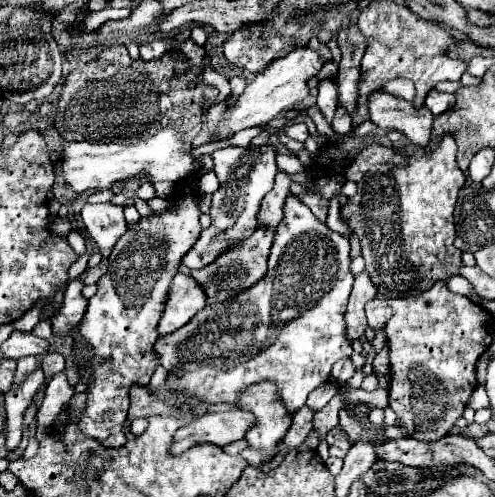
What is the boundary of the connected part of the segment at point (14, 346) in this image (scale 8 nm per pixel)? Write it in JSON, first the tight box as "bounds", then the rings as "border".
{"bounds":[2,332,50,360],"border":[[[12,332],[10,338],[2,344],[2,352],[12,360],[18,360],[22,356],[44,356],[46,352],[50,352],[50,342],[36,338],[30,332]]]}

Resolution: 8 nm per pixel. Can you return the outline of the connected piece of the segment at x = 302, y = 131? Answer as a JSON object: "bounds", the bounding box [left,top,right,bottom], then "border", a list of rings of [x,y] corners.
{"bounds":[284,124,308,142],"border":[[[296,124],[296,126],[290,126],[290,128],[284,128],[284,132],[286,132],[290,138],[300,140],[300,142],[304,142],[304,140],[308,138],[308,128],[306,128],[306,124]]]}

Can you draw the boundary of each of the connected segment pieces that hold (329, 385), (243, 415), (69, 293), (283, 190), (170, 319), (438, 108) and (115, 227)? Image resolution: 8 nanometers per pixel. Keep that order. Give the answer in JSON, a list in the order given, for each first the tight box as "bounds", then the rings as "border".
[{"bounds":[307,382,337,410],"border":[[[327,382],[312,391],[307,398],[307,405],[313,410],[321,410],[337,393],[337,385],[333,382]]]},{"bounds":[170,410,254,454],"border":[[[230,410],[218,414],[204,414],[190,424],[182,426],[174,434],[174,442],[170,446],[170,454],[182,454],[186,448],[196,444],[214,444],[226,446],[244,438],[246,430],[254,424],[254,416],[244,410]]]},{"bounds":[52,272,88,334],"border":[[[82,272],[78,278],[74,278],[66,292],[64,292],[64,304],[60,308],[60,312],[52,318],[52,328],[55,334],[65,334],[65,322],[76,322],[84,316],[86,312],[86,306],[88,306],[88,300],[82,296],[82,278],[84,278],[86,272]]]},{"bounds":[258,172,292,230],"border":[[[284,172],[276,174],[274,188],[262,200],[262,206],[258,212],[258,226],[276,230],[276,226],[282,222],[282,216],[284,216],[284,200],[290,194],[290,190],[288,190],[290,184],[292,184],[292,180],[288,174],[284,174]]]},{"bounds":[158,274,206,334],"border":[[[176,274],[166,302],[166,310],[158,324],[158,334],[170,334],[188,324],[206,306],[206,294],[192,276]]]},{"bounds":[426,90,456,116],"border":[[[430,90],[428,96],[426,96],[426,106],[432,110],[434,116],[450,110],[454,106],[456,98],[454,94],[444,94],[444,92],[438,92],[438,90]]]},{"bounds":[80,202,126,258],"border":[[[112,202],[84,204],[80,216],[88,234],[96,240],[102,256],[108,258],[114,242],[118,242],[118,238],[126,232],[124,206],[116,206]]]}]

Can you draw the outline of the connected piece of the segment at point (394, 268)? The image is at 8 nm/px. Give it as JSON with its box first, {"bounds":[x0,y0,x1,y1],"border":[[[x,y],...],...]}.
{"bounds":[340,132,466,298],"border":[[[388,132],[388,138],[396,146],[404,148],[404,158],[408,158],[408,164],[390,166],[386,174],[366,174],[358,182],[358,192],[340,208],[340,214],[360,238],[362,256],[366,260],[366,274],[370,274],[378,296],[416,298],[418,294],[430,290],[434,282],[456,276],[458,268],[462,266],[462,250],[454,248],[454,206],[458,200],[458,192],[466,182],[466,176],[456,164],[456,142],[450,134],[440,140],[440,144],[434,148],[434,154],[430,156],[422,146],[412,144],[404,134]]]}

